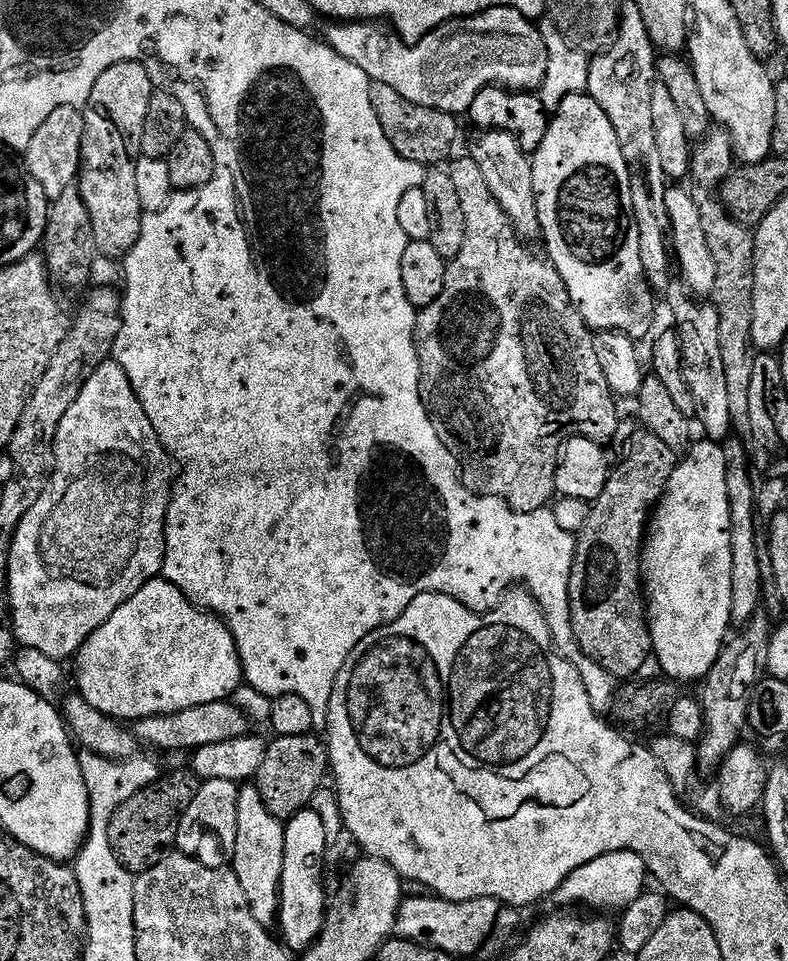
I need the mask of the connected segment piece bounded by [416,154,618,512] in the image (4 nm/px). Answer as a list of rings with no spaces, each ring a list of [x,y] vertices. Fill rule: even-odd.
[[[464,154],[461,160],[453,159],[450,167],[447,169],[450,174],[450,182],[454,182],[454,186],[458,189],[458,202],[462,202],[462,214],[466,218],[466,238],[462,242],[462,250],[448,264],[446,270],[446,282],[442,286],[442,294],[438,294],[438,298],[429,308],[419,309],[416,318],[416,353],[418,354],[418,362],[420,363],[420,400],[426,406],[428,417],[432,420],[434,430],[438,434],[438,438],[442,438],[444,445],[452,451],[452,455],[456,457],[459,467],[462,469],[463,479],[466,481],[469,489],[475,490],[477,493],[486,496],[497,496],[500,500],[512,507],[514,512],[533,512],[539,508],[548,508],[550,501],[557,495],[556,491],[556,459],[560,453],[560,445],[570,436],[578,435],[589,438],[595,444],[601,446],[607,445],[607,440],[616,432],[616,403],[617,397],[613,395],[612,388],[607,384],[606,375],[602,372],[601,363],[598,362],[597,351],[594,350],[594,332],[589,328],[588,323],[582,318],[582,314],[576,309],[572,303],[570,294],[566,290],[566,282],[562,282],[562,278],[558,274],[558,270],[553,266],[552,261],[543,255],[535,256],[531,252],[529,245],[516,235],[514,226],[510,222],[510,218],[506,214],[506,210],[502,210],[502,206],[498,206],[498,202],[494,198],[494,194],[490,194],[490,186],[486,186],[486,178],[482,178],[482,170],[478,170],[478,162],[474,162],[471,155]]]

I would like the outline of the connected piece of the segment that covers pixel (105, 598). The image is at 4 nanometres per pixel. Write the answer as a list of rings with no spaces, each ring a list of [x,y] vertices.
[[[110,359],[82,386],[82,394],[78,394],[78,399],[74,401],[74,406],[66,410],[66,418],[62,418],[60,429],[56,435],[57,453],[64,454],[68,444],[77,444],[78,447],[72,452],[73,464],[68,468],[68,477],[64,480],[64,493],[56,501],[51,500],[51,495],[45,494],[41,500],[22,518],[18,530],[14,534],[14,542],[10,550],[10,562],[8,563],[8,611],[12,622],[12,630],[16,633],[17,641],[23,647],[30,650],[38,650],[39,653],[46,654],[46,657],[59,662],[75,657],[80,647],[87,642],[90,634],[98,630],[118,610],[118,606],[125,604],[130,597],[138,594],[146,582],[157,579],[164,571],[164,531],[166,530],[166,518],[168,517],[168,507],[172,501],[174,491],[174,461],[165,450],[164,444],[158,438],[150,418],[146,418],[146,410],[142,410],[142,402],[138,394],[134,394],[134,386],[126,374],[126,370],[115,359]]]

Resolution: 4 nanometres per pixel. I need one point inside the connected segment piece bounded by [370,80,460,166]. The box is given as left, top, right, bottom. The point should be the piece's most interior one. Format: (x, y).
(422, 135)

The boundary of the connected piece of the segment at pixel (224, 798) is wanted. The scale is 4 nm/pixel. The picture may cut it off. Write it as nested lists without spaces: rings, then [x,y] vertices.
[[[205,780],[200,785],[194,802],[190,802],[180,817],[175,847],[192,856],[202,866],[226,868],[231,865],[234,842],[238,838],[238,794],[240,788],[229,780]]]

